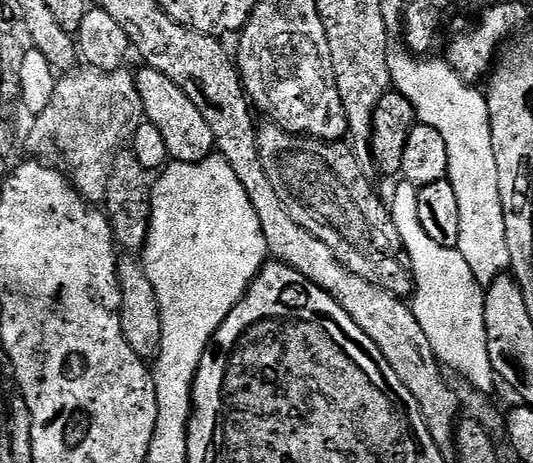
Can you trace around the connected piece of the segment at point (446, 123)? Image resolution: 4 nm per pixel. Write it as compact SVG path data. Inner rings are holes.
M403 50L388 61L392 75L391 87L402 93L414 106L419 123L434 126L438 134L446 142L446 154L450 154L447 180L454 186L454 195L458 197L458 249L466 260L474 278L479 284L487 286L493 284L497 276L501 275L511 265L510 250L506 242L506 222L502 210L502 198L498 190L498 162L494 154L494 142L490 130L490 110L488 97L479 87L473 86L455 72L447 59L421 58L411 51Z

